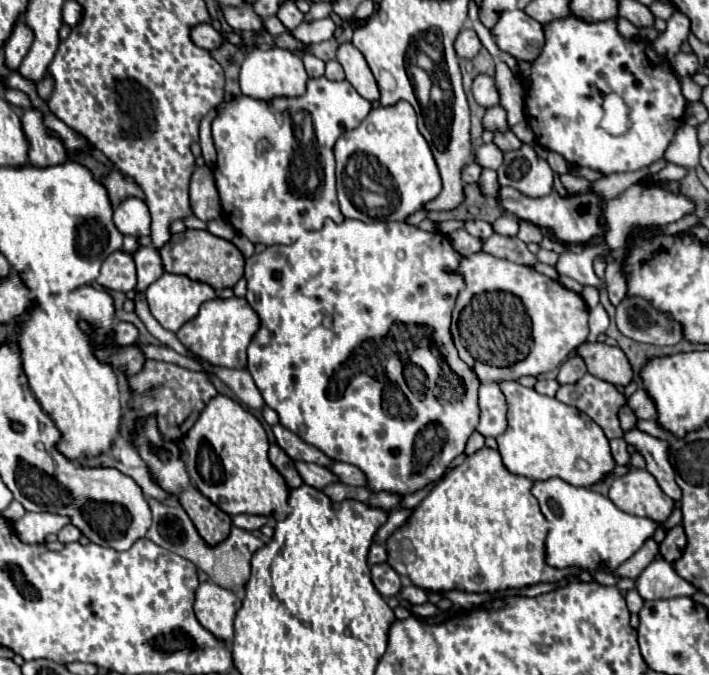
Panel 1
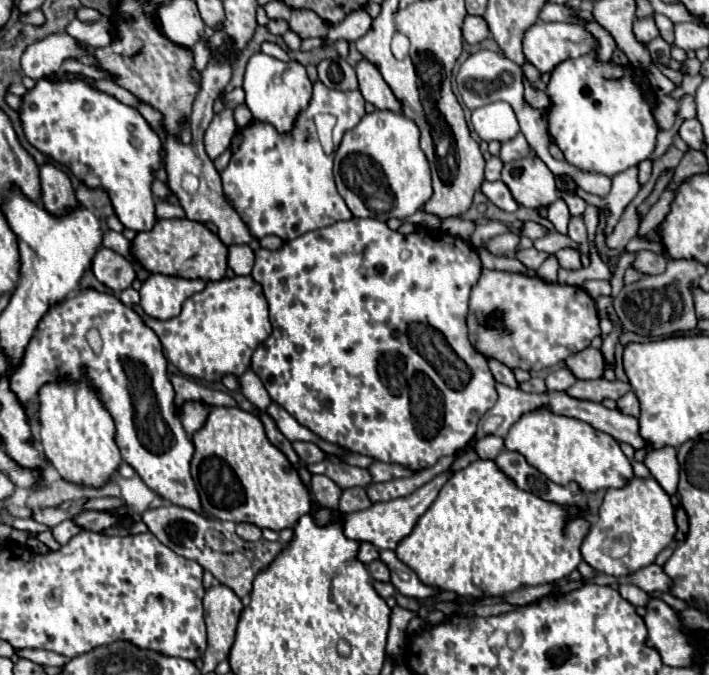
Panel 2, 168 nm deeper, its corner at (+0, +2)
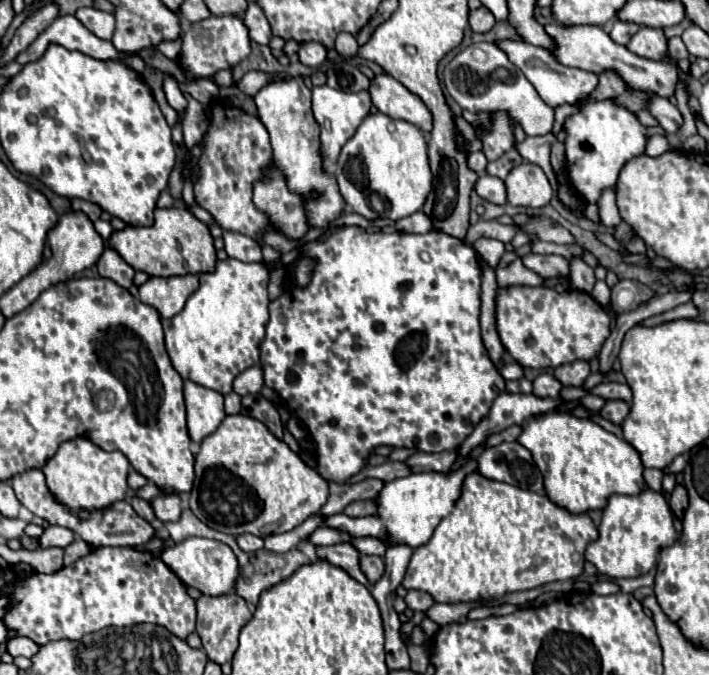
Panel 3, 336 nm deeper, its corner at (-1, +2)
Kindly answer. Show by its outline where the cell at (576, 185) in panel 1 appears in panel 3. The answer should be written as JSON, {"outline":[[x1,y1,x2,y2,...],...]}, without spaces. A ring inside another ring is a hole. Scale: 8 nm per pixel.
{"outline":[[494,111,492,113,493,125,491,130,487,133,476,130,477,137,483,143,483,153,487,155,489,161,501,157,501,155,514,147,513,127,517,125,509,117,508,113,502,111]]}

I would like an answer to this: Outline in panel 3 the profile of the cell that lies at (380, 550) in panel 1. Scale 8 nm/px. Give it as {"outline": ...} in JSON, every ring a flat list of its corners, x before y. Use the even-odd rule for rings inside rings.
{"outline":[[341,541,341,543,331,545,331,547,317,547,317,557,345,569,359,583,365,583,367,588,371,589,373,587,373,584,367,581,367,577,361,573,359,551,349,541]]}

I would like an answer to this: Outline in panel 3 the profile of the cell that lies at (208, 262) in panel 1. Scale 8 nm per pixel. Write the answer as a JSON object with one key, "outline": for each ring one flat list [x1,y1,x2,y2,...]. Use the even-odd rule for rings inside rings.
{"outline":[[185,207,155,209,155,223,151,227,125,227,123,231,115,231,109,239,109,245,135,271,157,277,211,273,217,263,217,253,209,227,195,219]]}

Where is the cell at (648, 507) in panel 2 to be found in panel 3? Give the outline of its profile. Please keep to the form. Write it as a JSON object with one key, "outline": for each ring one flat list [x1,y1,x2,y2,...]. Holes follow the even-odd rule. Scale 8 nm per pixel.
{"outline":[[645,489,639,495,611,495,599,525,599,539,589,543,585,549,585,559,591,561,599,573,609,577,639,577,649,573,661,549,673,545,677,539,673,527,673,515,667,499,653,491]]}

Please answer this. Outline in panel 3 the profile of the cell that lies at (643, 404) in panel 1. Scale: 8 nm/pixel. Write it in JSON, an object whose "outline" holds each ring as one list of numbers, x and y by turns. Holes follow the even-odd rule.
{"outline":[[607,401,605,407,601,409,601,417,605,417,607,421,611,421,615,425,621,425,627,415,629,415,629,403,627,401]]}

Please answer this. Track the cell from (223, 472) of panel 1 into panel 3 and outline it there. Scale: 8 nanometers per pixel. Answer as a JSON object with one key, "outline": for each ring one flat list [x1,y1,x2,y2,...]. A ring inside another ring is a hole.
{"outline":[[241,413,227,415,215,433,201,441,201,449,195,455,195,483,191,491,191,511,205,521,205,525,229,533,233,537,241,533,253,533,265,537,271,533,285,533,301,525,309,515,317,513,327,501,327,481,311,467,307,467,297,453,293,453,283,441,279,441,261,421,245,417]]}

